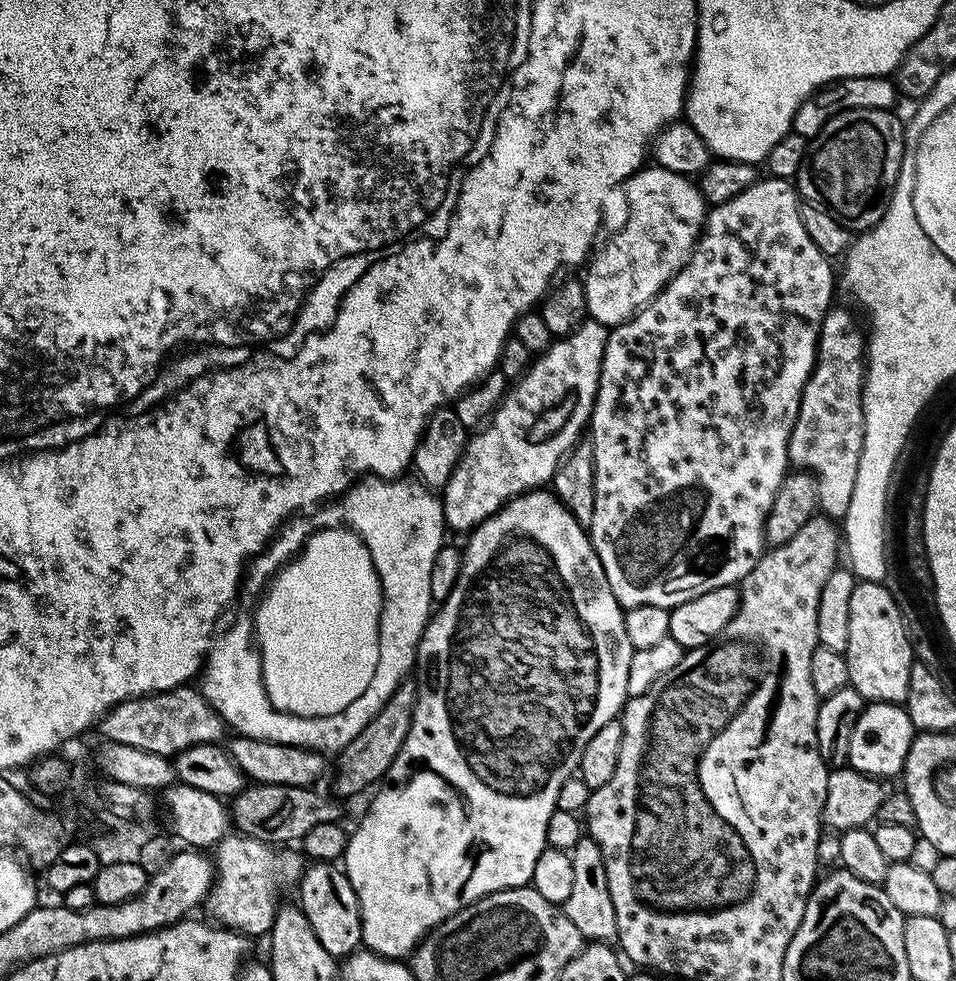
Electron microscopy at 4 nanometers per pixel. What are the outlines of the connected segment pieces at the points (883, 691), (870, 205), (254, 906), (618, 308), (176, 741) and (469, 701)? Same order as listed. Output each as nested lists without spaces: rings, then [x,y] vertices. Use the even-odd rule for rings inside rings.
[[[865,580],[850,594],[850,642],[846,642],[843,654],[848,663],[848,683],[865,702],[907,701],[914,675],[913,643],[907,640],[903,614],[883,583]]]
[[[846,110],[842,114],[834,114],[834,118],[830,118],[830,122],[826,122],[826,126],[822,126],[822,130],[818,130],[816,136],[811,137],[808,153],[800,167],[798,177],[798,192],[801,197],[809,204],[816,204],[822,210],[826,210],[834,218],[838,218],[838,222],[842,222],[842,226],[846,226],[849,230],[855,230],[857,233],[866,232],[869,228],[874,228],[876,223],[886,214],[888,203],[892,197],[892,191],[896,185],[896,179],[900,173],[902,166],[902,158],[906,151],[906,124],[902,119],[896,117],[897,113],[892,110]]]
[[[225,836],[214,848],[216,879],[212,882],[206,901],[206,909],[213,916],[209,917],[217,925],[233,929],[249,938],[267,937],[277,923],[276,903],[280,900],[280,891],[291,884],[293,887],[306,867],[299,851],[284,851],[288,850],[281,850],[250,836]]]
[[[645,166],[624,181],[622,192],[628,195],[628,221],[621,232],[614,233],[604,245],[601,243],[591,253],[586,264],[588,273],[582,276],[588,315],[605,326],[625,324],[630,317],[645,308],[684,269],[684,263],[692,255],[692,249],[704,231],[704,196],[687,176],[674,174],[674,170],[659,166]]]
[[[181,686],[165,692],[150,692],[115,704],[98,721],[98,729],[105,741],[122,746],[138,746],[150,754],[177,756],[182,750],[199,744],[220,744],[225,739],[224,720],[210,706],[199,687]]]
[[[533,490],[514,497],[493,516],[473,528],[467,540],[468,545],[462,548],[457,581],[449,596],[431,613],[420,645],[416,647],[414,668],[417,673],[420,671],[420,680],[415,681],[416,701],[410,734],[406,734],[406,742],[402,750],[398,750],[398,758],[394,758],[386,783],[373,798],[368,813],[361,818],[356,829],[351,829],[348,848],[342,857],[348,880],[360,900],[363,947],[390,960],[411,957],[416,945],[433,928],[482,897],[500,892],[503,888],[522,888],[532,884],[539,855],[548,843],[546,826],[550,822],[550,814],[556,811],[562,782],[579,769],[586,742],[590,742],[590,738],[594,738],[606,722],[617,719],[629,699],[626,674],[630,674],[630,658],[634,650],[630,646],[630,638],[626,638],[625,609],[620,607],[610,590],[610,582],[602,570],[602,562],[585,525],[576,521],[574,514],[562,506],[555,494],[548,490]]]

